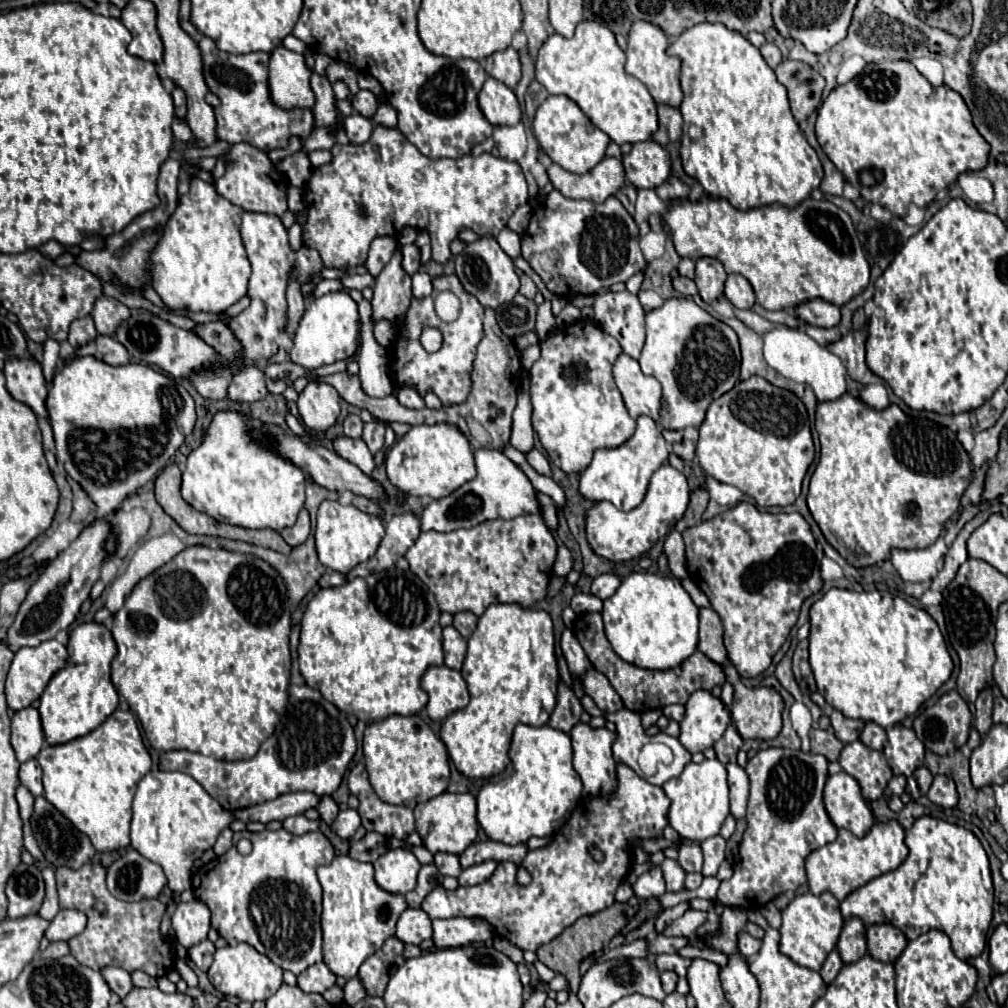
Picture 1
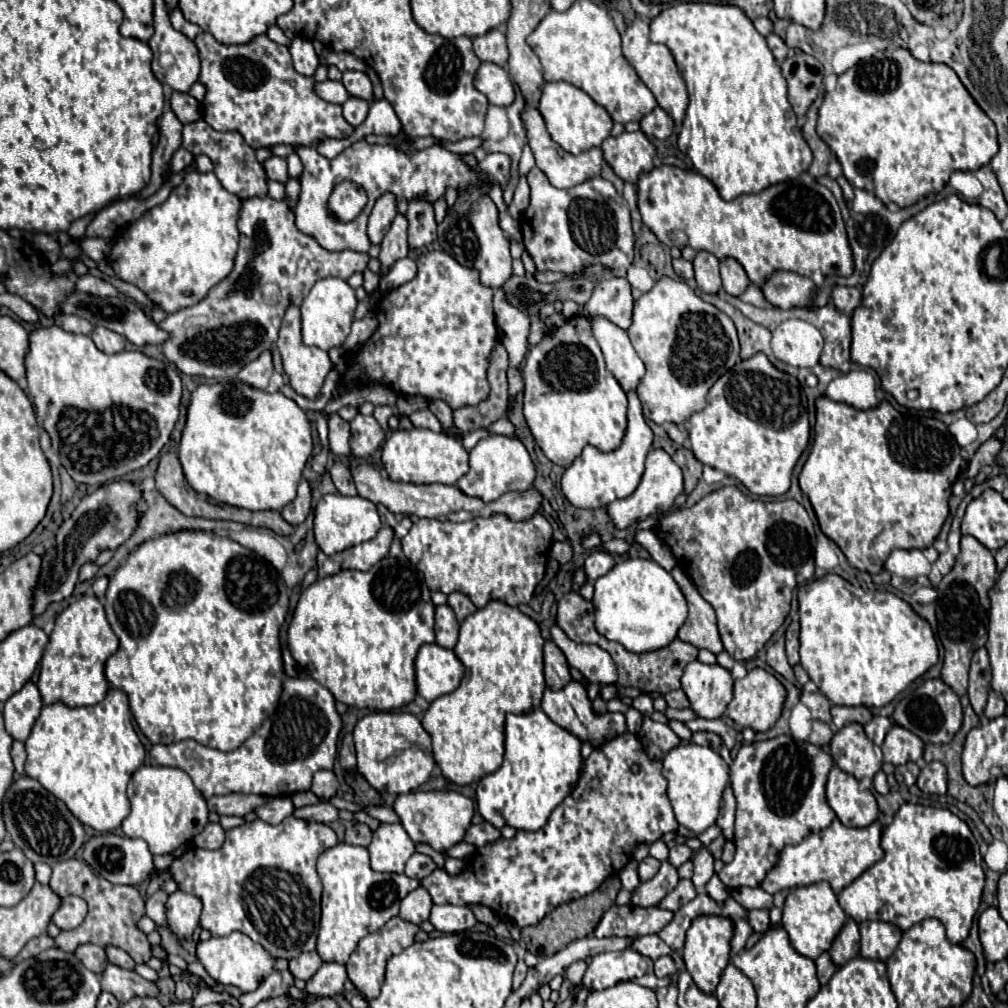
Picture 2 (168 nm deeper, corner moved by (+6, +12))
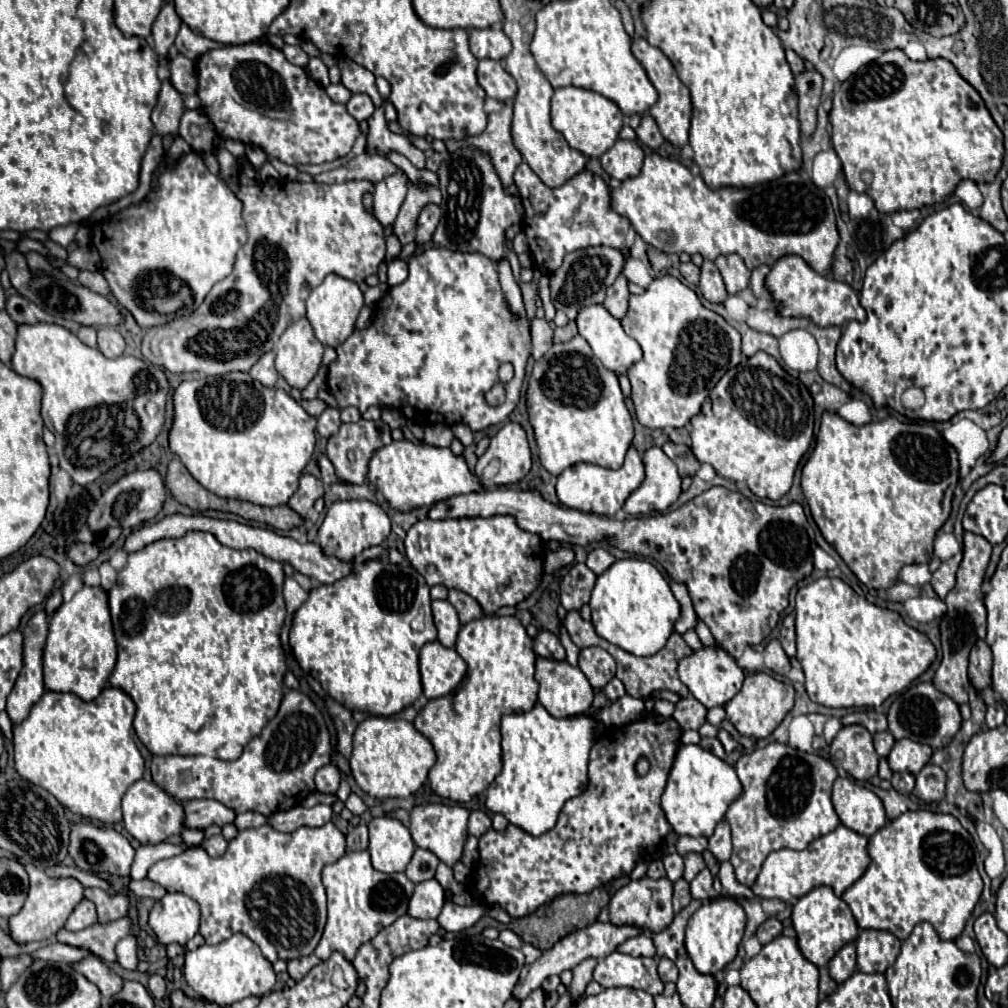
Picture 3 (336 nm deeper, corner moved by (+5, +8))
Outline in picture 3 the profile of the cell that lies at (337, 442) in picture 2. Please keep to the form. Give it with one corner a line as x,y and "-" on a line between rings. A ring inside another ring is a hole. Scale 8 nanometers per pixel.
325,408
323,414
317,418
317,432
323,438
329,438
329,436
337,434
339,426
341,426
341,420
339,420
339,410
337,408

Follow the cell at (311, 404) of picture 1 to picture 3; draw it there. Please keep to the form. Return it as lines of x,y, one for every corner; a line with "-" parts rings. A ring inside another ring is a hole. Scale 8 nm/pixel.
307,318
293,322
275,344
277,372
289,386
303,390
317,374
323,358
323,344
315,338
315,332

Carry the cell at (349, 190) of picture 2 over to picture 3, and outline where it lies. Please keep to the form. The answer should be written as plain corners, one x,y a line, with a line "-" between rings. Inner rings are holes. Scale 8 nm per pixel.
279,180
275,186
239,186
235,196
243,202
243,218
247,222
249,234
249,240
243,246
245,256
237,256
233,272
211,288
203,304
193,314
163,326
149,328
141,346
143,356
151,364
163,366
169,372
201,372
205,376
217,376
241,370
249,372
251,378
259,380
263,386
275,386
275,352
269,350
273,350
279,336
291,322
305,316
305,300
309,292
319,286
331,272
337,272
339,276
353,282
363,282
369,274
375,274
377,266
383,262
385,228
363,206
363,196
373,190
375,186
369,180
349,180
331,186
319,182
305,184
295,180
-
271,300
275,300
275,312
261,312
267,308
267,304
271,304

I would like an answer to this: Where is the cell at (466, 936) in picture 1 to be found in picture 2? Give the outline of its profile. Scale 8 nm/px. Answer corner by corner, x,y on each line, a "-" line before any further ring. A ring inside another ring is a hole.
444,904
444,906
432,906
430,922
438,932
454,934
454,932
464,932
476,926
478,920
474,920
474,914
468,906

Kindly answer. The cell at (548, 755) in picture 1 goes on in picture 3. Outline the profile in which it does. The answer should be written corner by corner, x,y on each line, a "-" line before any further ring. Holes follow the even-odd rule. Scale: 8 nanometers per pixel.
535,704
529,712
505,716
501,722
503,768
487,788
487,810
503,814
511,824
533,836
551,830
563,804
587,786
587,764
595,732
597,720
589,714
553,718
541,704

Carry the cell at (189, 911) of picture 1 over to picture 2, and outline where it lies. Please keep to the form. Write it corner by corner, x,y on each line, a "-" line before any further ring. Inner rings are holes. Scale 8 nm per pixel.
180,890
170,894
166,902
166,916
170,930
180,936
192,936
200,920
200,910
202,902
194,894
186,894

